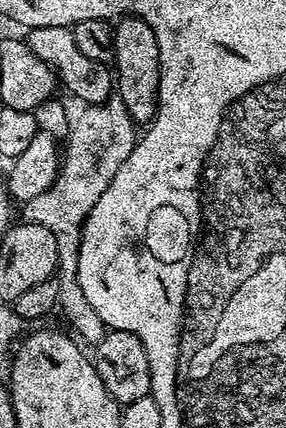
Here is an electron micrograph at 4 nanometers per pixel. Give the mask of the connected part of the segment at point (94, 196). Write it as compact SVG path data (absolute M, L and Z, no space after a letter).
M118 95L107 97L97 105L84 105L81 110L77 117L75 114L74 132L70 137L70 141L76 146L73 147L72 153L63 154L60 174L56 176L51 189L42 194L37 201L27 202L26 217L29 221L45 225L54 235L58 247L58 259L65 266L68 264L68 269L61 268L58 273L58 280L62 286L62 310L64 309L64 317L69 325L67 328L81 342L88 340L91 342L93 338L99 339L104 336L106 326L98 311L90 307L86 295L82 295L82 283L78 283L78 271L75 265L78 263L80 233L84 230L84 221L88 218L88 212L92 210L94 203L98 203L102 191L110 187L114 175L118 175L118 167L126 163L130 151L134 151L138 140L138 125L126 111L126 103L122 103Z

